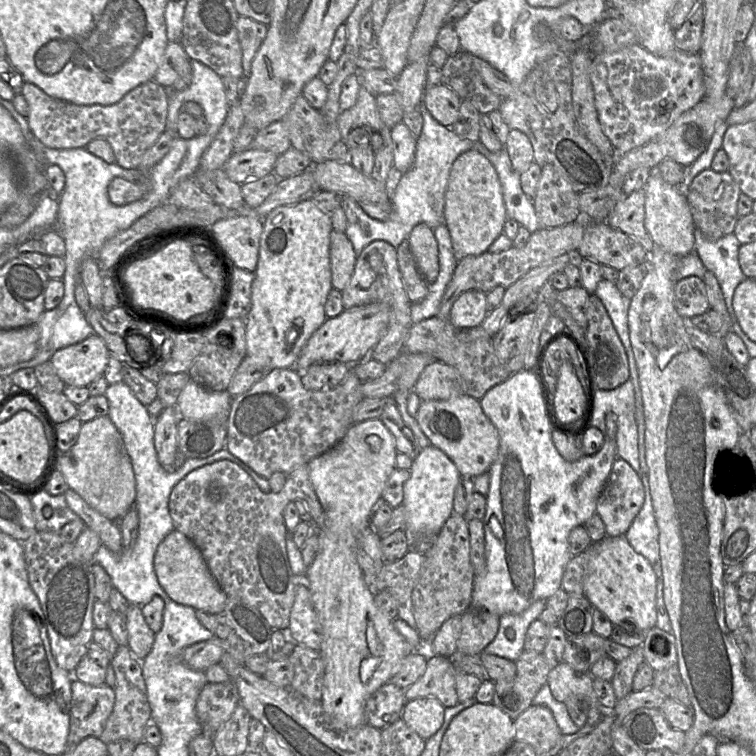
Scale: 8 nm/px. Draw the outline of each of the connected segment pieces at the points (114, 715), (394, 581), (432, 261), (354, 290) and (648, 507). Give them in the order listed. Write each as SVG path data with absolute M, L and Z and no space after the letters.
M118 646L110 663L115 673L115 704L105 729L99 737L107 746L120 740L128 740L134 744L143 741L146 727L152 721L151 707L143 677L142 661L137 659L128 646Z
M410 550L401 559L390 563L385 563L378 575L375 577L374 585L369 585L366 582L368 588L374 595L383 590L388 590L396 600L398 606L398 617L416 630L417 623L414 615L412 592L419 579L421 566L424 560L424 553Z
M420 223L413 228L408 241L420 274L428 284L435 282L439 274L439 252L434 229Z
M375 240L367 245L356 259L351 279L342 291L344 310L373 302L383 302L390 307L390 320L386 333L372 349L369 357L387 365L404 351L404 343L413 322L411 320L411 302L404 289L398 267L397 251L390 243Z
M647 474L641 475L645 500L639 513L625 533L632 548L651 563L657 578L662 578L659 553L659 529L656 523Z

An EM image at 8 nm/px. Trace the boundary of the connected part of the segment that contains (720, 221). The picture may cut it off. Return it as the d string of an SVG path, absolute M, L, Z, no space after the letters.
M711 168L701 171L691 182L687 191L687 200L696 229L709 241L731 234L739 218L737 202L741 194L739 186L726 172L715 172Z

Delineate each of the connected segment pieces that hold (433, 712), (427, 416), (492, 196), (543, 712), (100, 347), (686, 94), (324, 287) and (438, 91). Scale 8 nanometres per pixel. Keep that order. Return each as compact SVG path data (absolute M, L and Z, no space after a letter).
M434 697L406 702L401 719L425 741L442 726L445 707Z
M463 394L449 400L422 401L416 420L431 442L456 465L462 476L476 477L488 472L496 460L500 438L497 428L485 415L480 400Z
M479 151L464 152L452 165L445 193L444 224L450 233L455 258L460 261L467 256L488 252L489 246L503 233L506 220L502 187L495 168Z
M530 705L513 724L515 740L527 743L538 753L551 750L562 735L552 712L543 705Z
M93 333L80 343L57 350L50 362L66 386L88 387L103 376L110 356L103 339Z
M631 45L616 52L593 54L590 80L594 90L598 120L605 136L619 154L642 146L664 132L683 112L705 96L702 63L698 53L674 50L657 56L640 45Z
M307 199L279 206L263 218L259 255L251 292L251 309L245 318L247 356L258 357L266 370L292 368L312 336L327 319L324 306L332 287L330 269L330 214Z
M444 84L427 86L423 105L442 126L450 128L458 118L462 100L450 87Z

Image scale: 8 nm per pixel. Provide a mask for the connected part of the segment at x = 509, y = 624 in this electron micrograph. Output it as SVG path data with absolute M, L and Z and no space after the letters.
M541 599L533 602L521 613L500 616L497 634L483 652L512 661L517 660L524 651L529 625L534 620L539 619L545 607L546 599Z

